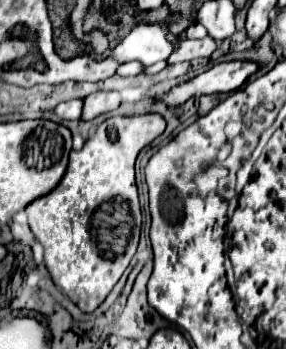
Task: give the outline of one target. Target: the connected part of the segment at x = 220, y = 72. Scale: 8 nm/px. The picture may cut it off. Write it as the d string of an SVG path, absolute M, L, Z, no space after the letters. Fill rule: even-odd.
M250 61L218 63L212 69L196 75L194 79L172 87L168 93L156 97L156 101L166 103L168 107L178 107L186 103L190 97L200 97L210 93L232 93L240 89L242 83L256 71L258 71L258 65Z

